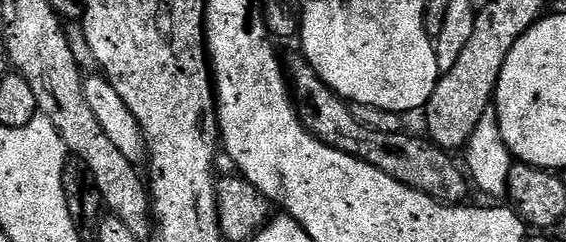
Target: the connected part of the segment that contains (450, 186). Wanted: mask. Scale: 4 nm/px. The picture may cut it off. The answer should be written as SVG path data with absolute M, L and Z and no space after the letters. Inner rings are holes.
M302 53L286 56L285 71L293 84L293 98L299 112L299 119L303 122L303 127L310 135L316 135L325 145L329 145L341 153L349 153L349 157L357 157L361 161L373 165L373 169L381 169L381 173L393 177L393 181L401 181L401 185L412 187L415 191L425 193L429 198L436 199L438 203L459 205L466 200L463 198L467 195L469 179L465 174L464 168L460 164L458 167L451 160L454 158L444 151L442 147L435 146L430 138L422 137L423 139L418 139L417 136L407 135L408 133L403 131L381 133L377 129L369 129L369 125L361 125L361 121L357 121L357 117L353 117L351 112L352 104L341 98L337 92L331 91L329 85L325 85L325 81L321 81L321 77L317 77L313 65L309 65L309 61Z

